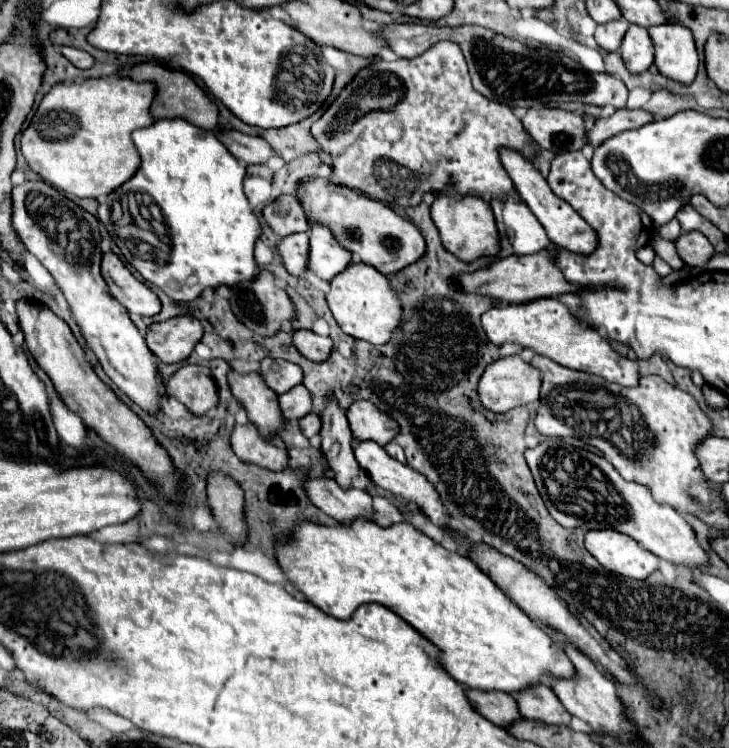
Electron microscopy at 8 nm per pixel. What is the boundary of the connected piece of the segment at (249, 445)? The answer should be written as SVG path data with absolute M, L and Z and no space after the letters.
M252 424L236 426L232 432L232 450L242 462L256 462L266 470L284 470L288 466L288 452L284 442L274 438L262 438Z

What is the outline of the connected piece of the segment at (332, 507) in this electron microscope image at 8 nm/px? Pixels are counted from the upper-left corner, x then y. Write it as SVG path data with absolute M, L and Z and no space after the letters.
M312 478L306 492L314 506L338 522L350 524L354 518L372 518L380 526L390 526L390 518L382 516L372 506L372 496L366 490L342 490L334 478Z

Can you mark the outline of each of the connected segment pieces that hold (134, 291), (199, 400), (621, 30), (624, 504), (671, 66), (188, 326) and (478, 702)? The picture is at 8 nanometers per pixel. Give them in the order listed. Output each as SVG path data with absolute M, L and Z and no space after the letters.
M106 252L102 256L102 276L110 288L110 294L124 304L130 314L156 316L160 312L162 304L156 292L136 280L114 252Z
M184 364L166 382L166 394L178 398L194 416L204 416L218 406L216 382L208 368Z
M616 20L616 22L606 22L606 24L598 24L596 26L596 42L600 48L604 48L606 52L618 52L622 38L626 34L626 22Z
M544 440L534 448L524 452L526 462L532 470L538 492L550 512L550 516L566 526L566 528L586 528L586 530L604 530L612 528L622 534L638 540L646 550L656 556L684 564L688 568L704 568L708 562L704 550L696 542L692 526L682 518L680 512L672 510L672 506L656 504L652 492L638 482L626 482L618 470L604 458L562 440Z
M668 22L650 28L650 38L656 48L656 60L660 74L668 80L690 84L698 70L698 52L694 38L680 22Z
M176 316L166 322L154 322L146 332L146 344L164 364L186 360L200 338L202 324L192 316Z
M470 688L466 690L466 694L470 704L496 726L508 728L510 722L518 722L522 718L518 710L518 702L510 694L488 694L488 692L470 690Z

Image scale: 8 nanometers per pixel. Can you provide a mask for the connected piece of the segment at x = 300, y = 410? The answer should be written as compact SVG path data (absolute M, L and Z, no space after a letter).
M298 384L280 396L280 408L286 420L302 418L304 414L312 412L312 394L308 394L308 388L304 384Z

